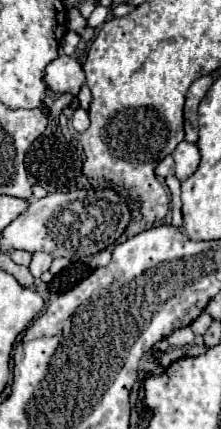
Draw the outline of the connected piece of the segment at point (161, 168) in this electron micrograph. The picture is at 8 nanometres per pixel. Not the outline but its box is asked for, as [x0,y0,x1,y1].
[156,155,174,179]

